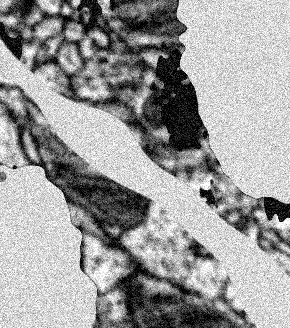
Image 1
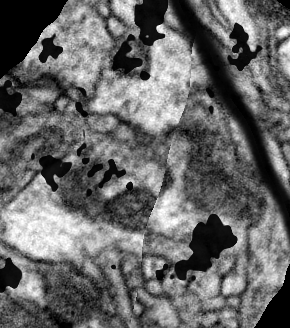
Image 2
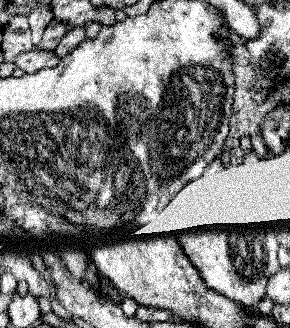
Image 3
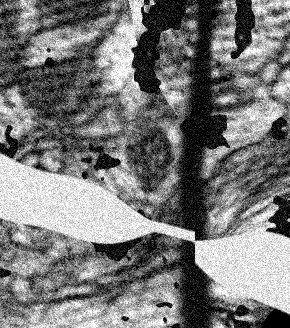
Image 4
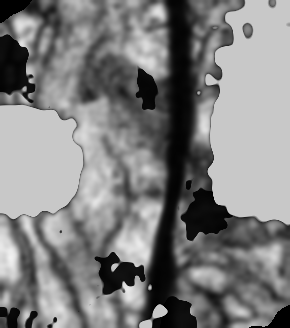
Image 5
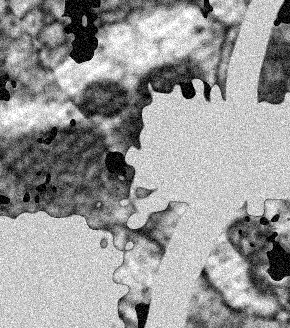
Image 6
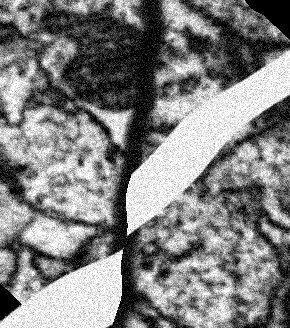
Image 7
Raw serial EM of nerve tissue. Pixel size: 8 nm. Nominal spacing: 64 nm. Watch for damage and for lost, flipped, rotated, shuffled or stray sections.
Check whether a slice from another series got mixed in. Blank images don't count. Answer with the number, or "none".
7

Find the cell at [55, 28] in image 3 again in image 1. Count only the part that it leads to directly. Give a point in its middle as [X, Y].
[70, 59]

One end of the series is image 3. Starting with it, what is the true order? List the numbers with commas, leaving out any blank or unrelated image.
3, 6, 5, 2, 4, 1

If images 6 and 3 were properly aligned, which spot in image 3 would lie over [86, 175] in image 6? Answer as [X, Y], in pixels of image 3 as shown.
[101, 194]

